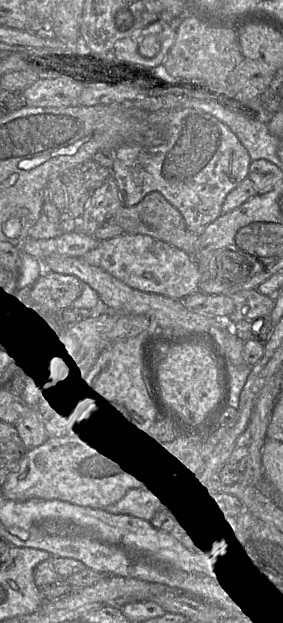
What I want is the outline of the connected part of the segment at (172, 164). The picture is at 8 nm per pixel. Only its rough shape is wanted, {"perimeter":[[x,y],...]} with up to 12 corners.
{"perimeter":[[194,108],[150,112],[156,146],[114,150],[122,202],[159,192],[199,234],[252,160]]}

